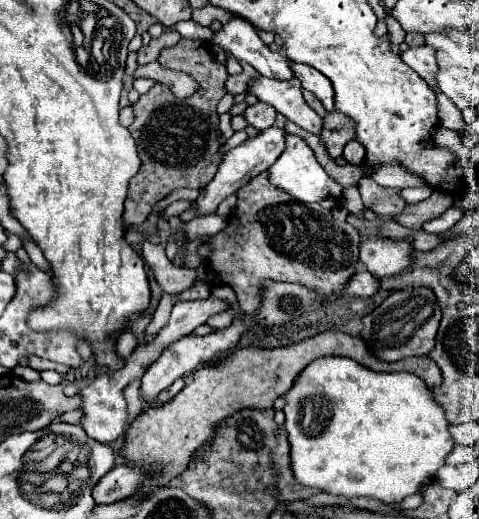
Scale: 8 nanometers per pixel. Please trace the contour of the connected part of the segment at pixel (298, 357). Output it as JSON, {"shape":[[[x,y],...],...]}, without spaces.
{"shape":[[[339,330],[321,332],[313,338],[307,338],[303,342],[285,348],[237,350],[233,356],[229,356],[225,362],[217,366],[199,368],[173,400],[165,402],[159,408],[147,408],[137,418],[131,420],[131,426],[125,436],[125,454],[129,464],[139,464],[139,466],[151,464],[163,468],[163,474],[159,478],[149,480],[141,488],[141,494],[165,486],[173,476],[181,474],[187,468],[187,460],[191,460],[195,450],[199,450],[203,444],[207,444],[207,440],[213,438],[217,424],[221,420],[229,418],[241,408],[253,408],[253,410],[271,408],[275,398],[283,396],[291,388],[297,374],[307,364],[323,356],[347,356],[363,366],[369,366],[371,370],[381,370],[381,372],[411,372],[417,374],[421,380],[427,380],[429,386],[437,386],[441,382],[441,370],[431,358],[405,358],[387,364],[373,358],[359,336],[349,336]]]}

